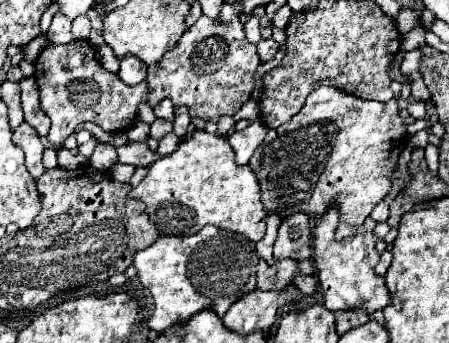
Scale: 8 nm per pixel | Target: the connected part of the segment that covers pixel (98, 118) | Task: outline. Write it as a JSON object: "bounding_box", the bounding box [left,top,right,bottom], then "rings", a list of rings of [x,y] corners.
{"bounding_box":[34,41,148,147],"rings":[[[74,41],[68,45],[48,43],[34,67],[34,79],[40,87],[40,107],[52,119],[46,139],[56,147],[84,121],[92,121],[110,133],[128,131],[136,123],[138,103],[148,99],[146,83],[130,87],[118,75],[106,71],[96,57],[96,49],[88,41]]]}

